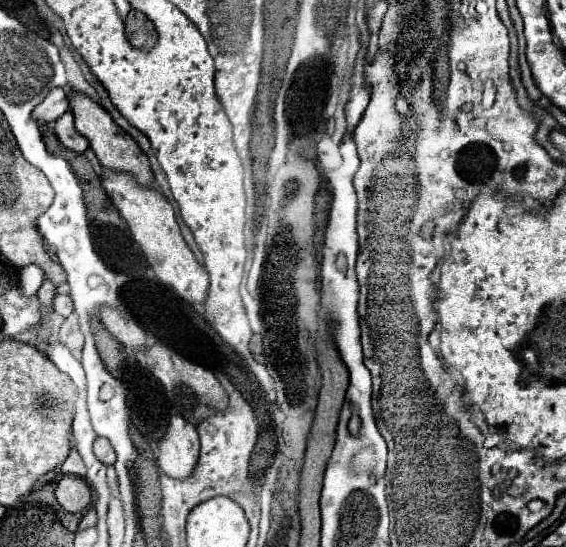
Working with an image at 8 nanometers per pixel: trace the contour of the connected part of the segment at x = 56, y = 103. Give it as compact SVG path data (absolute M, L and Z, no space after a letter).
M54 88L50 90L50 94L32 110L32 118L44 124L54 122L58 116L62 116L64 112L68 112L68 98L66 92L62 88Z

